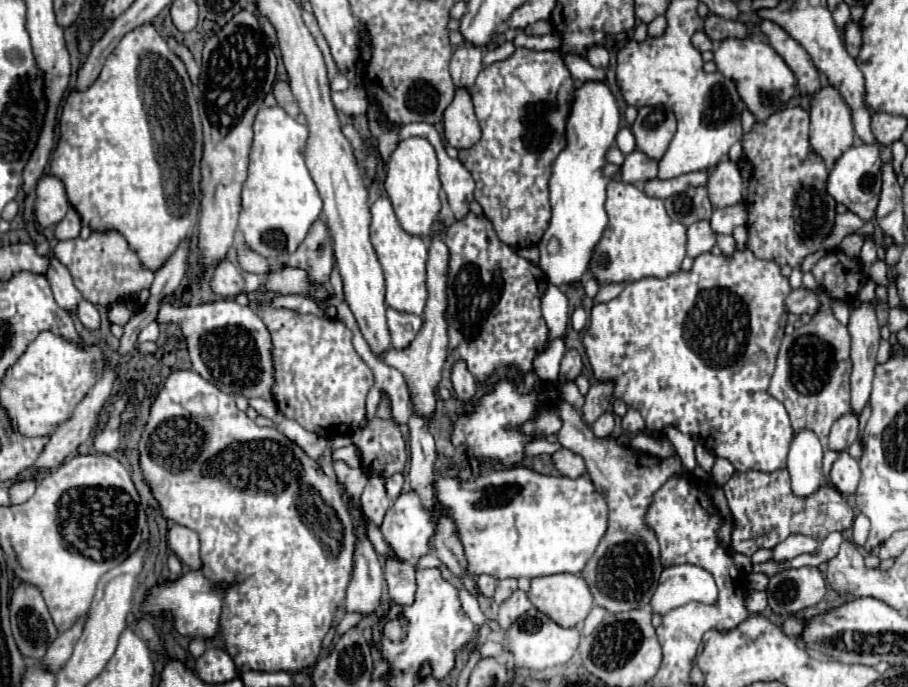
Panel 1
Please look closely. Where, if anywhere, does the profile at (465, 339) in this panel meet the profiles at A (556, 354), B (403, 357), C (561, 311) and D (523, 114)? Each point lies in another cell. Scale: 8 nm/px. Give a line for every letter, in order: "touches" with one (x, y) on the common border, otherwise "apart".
A: touches (539, 353)
B: touches (446, 295)
C: touches (542, 314)
D: touches (497, 235)

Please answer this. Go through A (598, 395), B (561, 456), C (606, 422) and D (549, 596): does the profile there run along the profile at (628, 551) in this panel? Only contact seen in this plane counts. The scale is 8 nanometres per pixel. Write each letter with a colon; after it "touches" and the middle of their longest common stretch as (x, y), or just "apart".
A: touches (583, 419)
B: touches (578, 455)
C: touches (598, 436)
D: touches (587, 584)

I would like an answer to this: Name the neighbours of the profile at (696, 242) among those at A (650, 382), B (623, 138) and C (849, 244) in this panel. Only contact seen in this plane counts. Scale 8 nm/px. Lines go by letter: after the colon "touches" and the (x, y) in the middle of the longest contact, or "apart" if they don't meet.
A: touches (702, 253)
B: apart
C: apart

